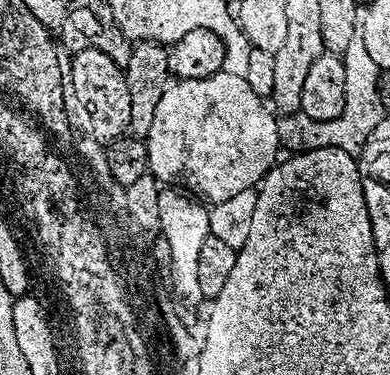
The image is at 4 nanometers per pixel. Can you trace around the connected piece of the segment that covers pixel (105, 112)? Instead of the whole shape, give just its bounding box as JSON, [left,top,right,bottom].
[72,48,131,145]

